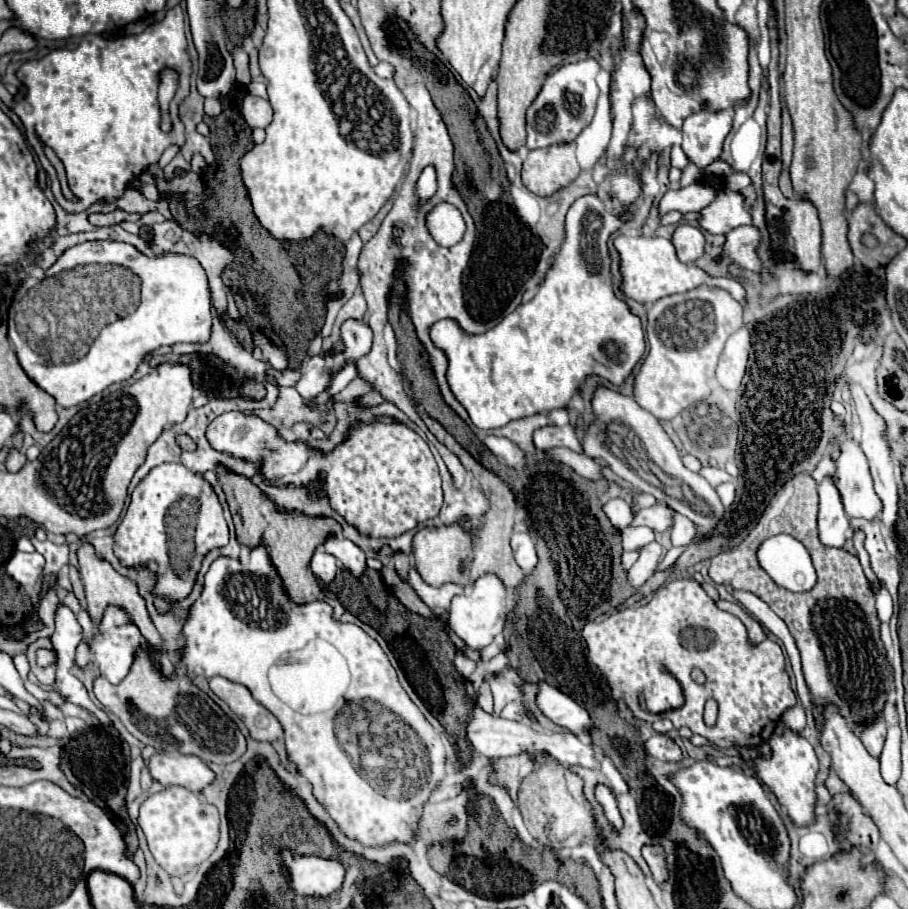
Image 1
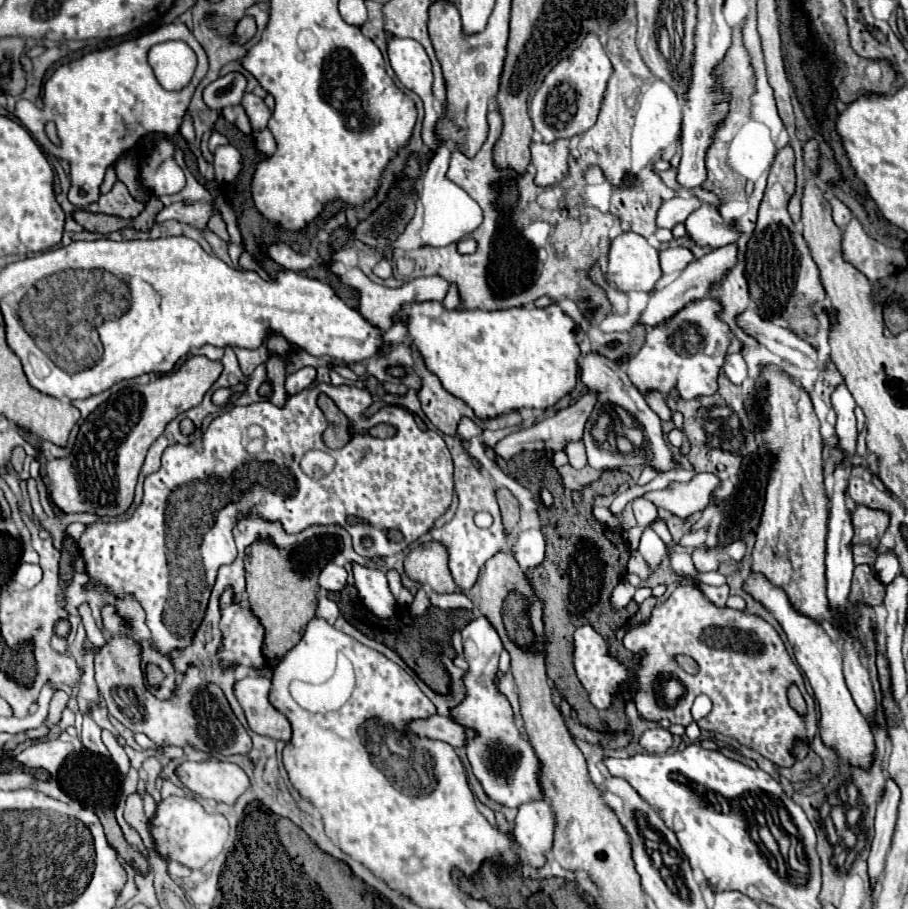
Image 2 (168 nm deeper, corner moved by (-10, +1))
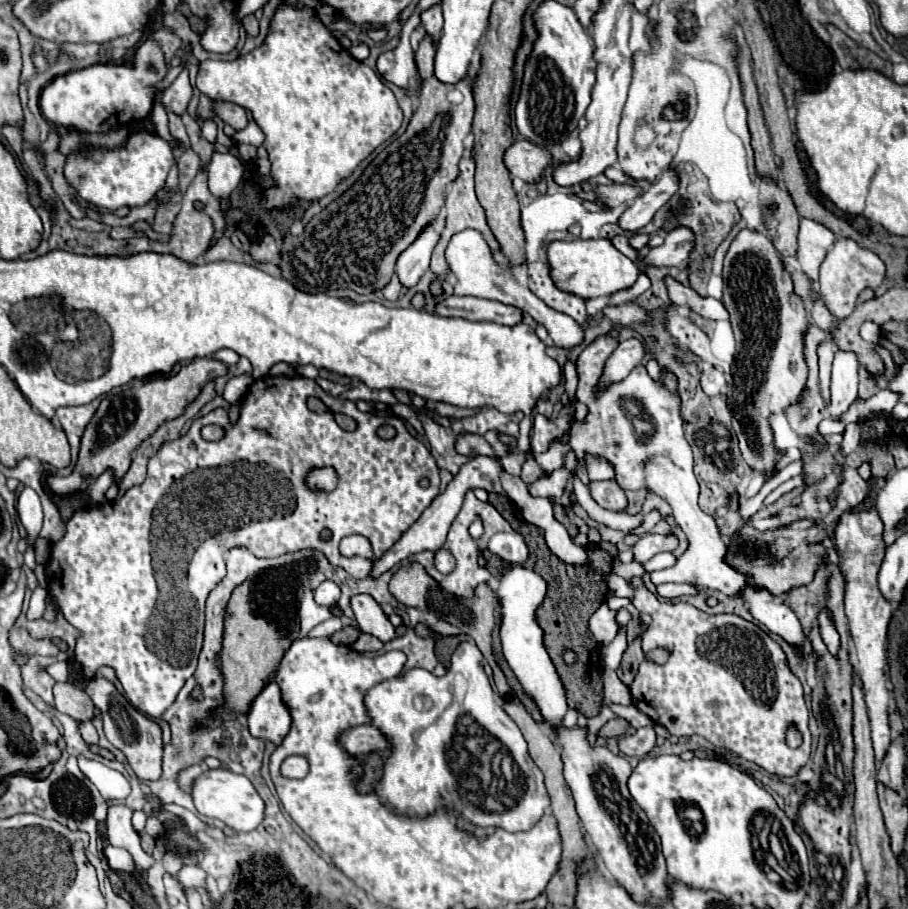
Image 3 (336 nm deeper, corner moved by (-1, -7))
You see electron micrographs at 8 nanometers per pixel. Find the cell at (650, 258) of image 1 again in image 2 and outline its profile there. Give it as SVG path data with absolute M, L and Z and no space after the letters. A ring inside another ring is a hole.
M627 231L613 239L609 249L607 277L619 291L651 293L661 279L659 249L651 247L645 237Z

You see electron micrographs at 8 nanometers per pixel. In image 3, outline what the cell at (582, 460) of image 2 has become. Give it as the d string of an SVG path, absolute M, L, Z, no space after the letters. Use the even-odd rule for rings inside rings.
M610 331L608 335L596 337L592 343L588 343L576 357L576 371L580 377L576 397L588 405L588 415L582 423L578 421L574 423L570 443L562 445L560 441L556 441L548 449L550 439L558 439L566 431L572 407L570 409L562 407L556 419L546 419L544 415L536 415L532 439L530 439L530 451L540 451L540 453L530 455L528 451L526 457L534 457L534 461L540 465L544 473L552 473L564 465L564 455L572 447L578 459L582 459L584 453L592 453L606 459L612 465L616 479L624 491L650 489L662 499L666 499L674 511L676 523L688 535L690 547L676 561L674 567L650 573L650 581L656 587L660 583L696 581L724 595L734 595L738 591L744 591L744 603L750 605L754 619L758 619L762 625L766 625L772 633L780 635L788 643L804 645L806 639L794 611L782 601L780 605L776 605L776 599L768 591L752 589L746 583L746 579L742 579L742 575L738 575L732 567L726 567L724 563L726 543L718 533L716 521L714 517L706 515L698 507L700 485L692 473L692 447L684 437L684 419L680 415L680 397L678 397L678 377L672 371L660 367L660 379L652 379L644 365L636 365L632 373L620 383L608 383L604 387L600 385L604 363L618 347L618 343L620 343L620 333Z

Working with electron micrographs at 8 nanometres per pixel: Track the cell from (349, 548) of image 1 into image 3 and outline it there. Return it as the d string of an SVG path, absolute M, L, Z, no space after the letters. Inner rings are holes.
M356 595L352 597L352 609L356 615L356 623L362 633L370 633L378 637L382 643L396 639L396 629L382 613L380 605L370 595Z

